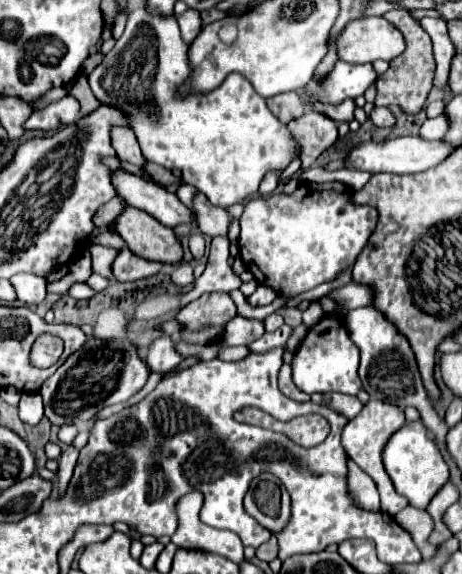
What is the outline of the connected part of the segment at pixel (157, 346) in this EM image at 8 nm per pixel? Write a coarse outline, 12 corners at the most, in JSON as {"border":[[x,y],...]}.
{"border":[[169,336],[149,344],[147,366],[171,372],[183,362]]}

